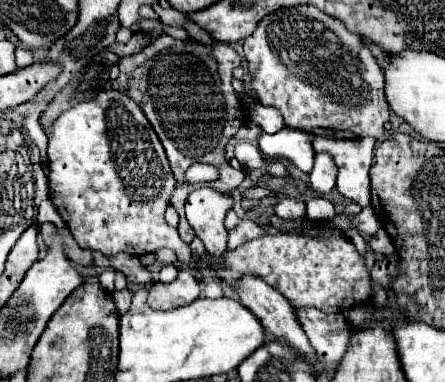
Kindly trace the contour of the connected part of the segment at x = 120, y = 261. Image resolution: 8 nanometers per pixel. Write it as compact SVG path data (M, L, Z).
M94 252L93 256L96 266L100 268L112 268L116 272L122 272L130 282L146 286L152 282L152 274L148 268L142 268L140 258L136 256L128 256L128 254L116 254L116 256L102 256L98 252Z

